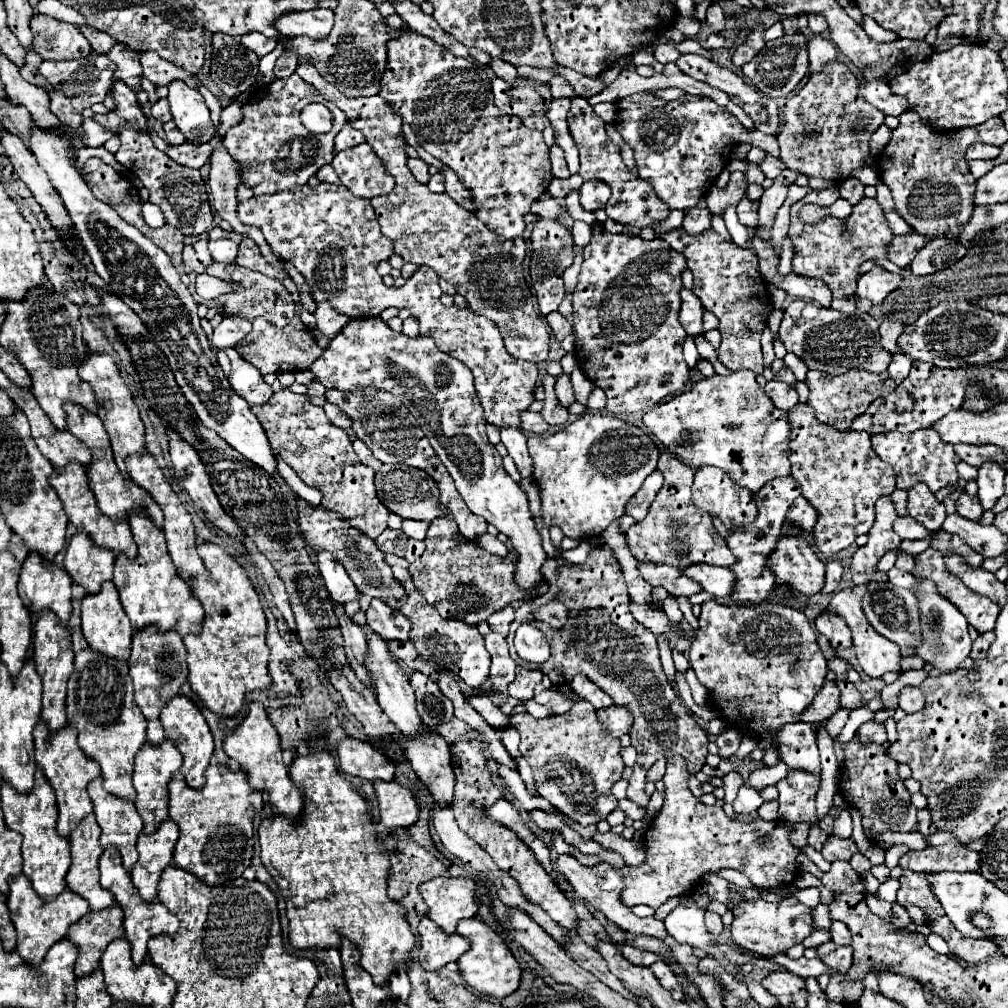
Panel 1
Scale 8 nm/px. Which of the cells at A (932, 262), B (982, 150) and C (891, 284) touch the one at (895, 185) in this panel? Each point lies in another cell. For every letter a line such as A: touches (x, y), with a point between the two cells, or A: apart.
A: touches (942, 235)
B: touches (978, 142)
C: apart

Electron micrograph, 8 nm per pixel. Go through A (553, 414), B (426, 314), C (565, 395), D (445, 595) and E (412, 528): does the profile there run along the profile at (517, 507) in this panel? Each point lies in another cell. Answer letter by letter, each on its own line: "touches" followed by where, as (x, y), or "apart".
A: apart
B: touches (466, 366)
C: apart
D: touches (521, 586)
E: apart

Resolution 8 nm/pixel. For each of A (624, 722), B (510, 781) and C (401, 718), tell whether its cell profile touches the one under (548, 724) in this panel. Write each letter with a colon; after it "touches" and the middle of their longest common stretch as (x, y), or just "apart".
A: touches (604, 727)
B: touches (546, 800)
C: apart

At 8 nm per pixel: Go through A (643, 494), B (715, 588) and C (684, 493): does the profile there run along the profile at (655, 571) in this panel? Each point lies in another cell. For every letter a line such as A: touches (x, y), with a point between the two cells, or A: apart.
A: apart
B: touches (690, 578)
C: touches (659, 562)

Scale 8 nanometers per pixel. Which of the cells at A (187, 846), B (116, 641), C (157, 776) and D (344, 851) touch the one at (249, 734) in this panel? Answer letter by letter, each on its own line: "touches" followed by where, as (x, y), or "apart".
A: touches (251, 786)
B: apart
C: apart
D: touches (301, 797)

